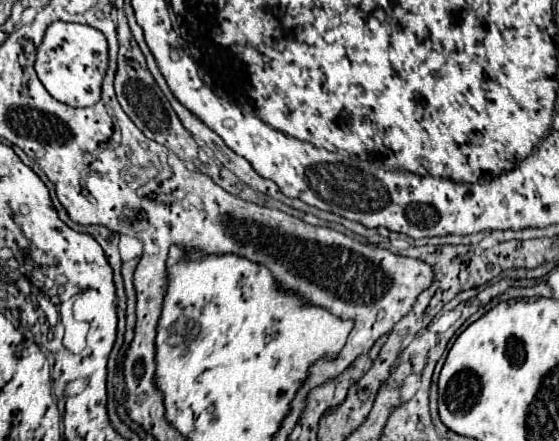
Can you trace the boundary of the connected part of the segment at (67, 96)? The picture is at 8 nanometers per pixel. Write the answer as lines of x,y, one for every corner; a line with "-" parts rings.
55,21
47,27
37,47
35,71
49,95
71,107
95,105
101,97
101,83
107,69
107,41
103,33
89,25

